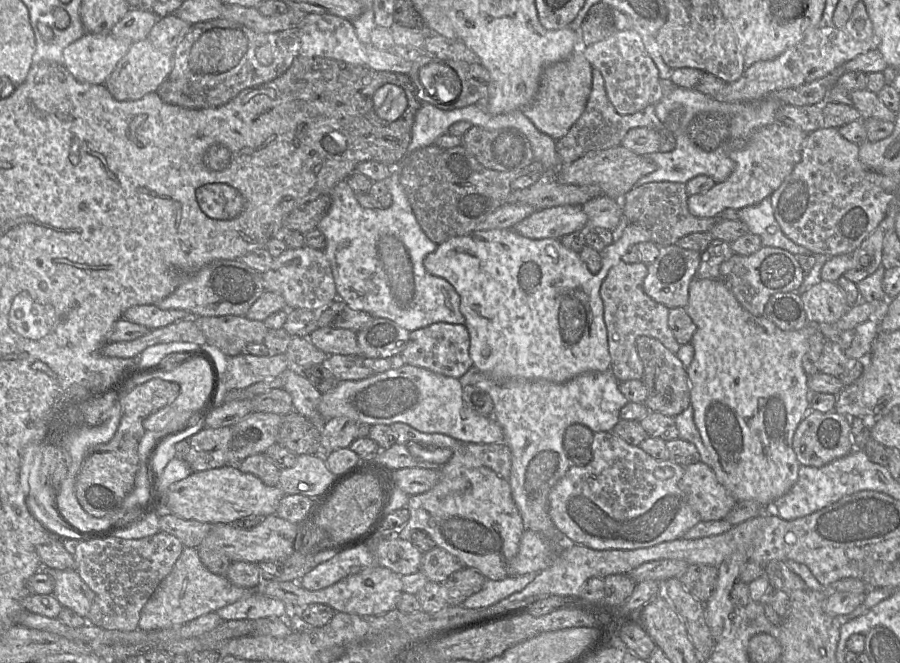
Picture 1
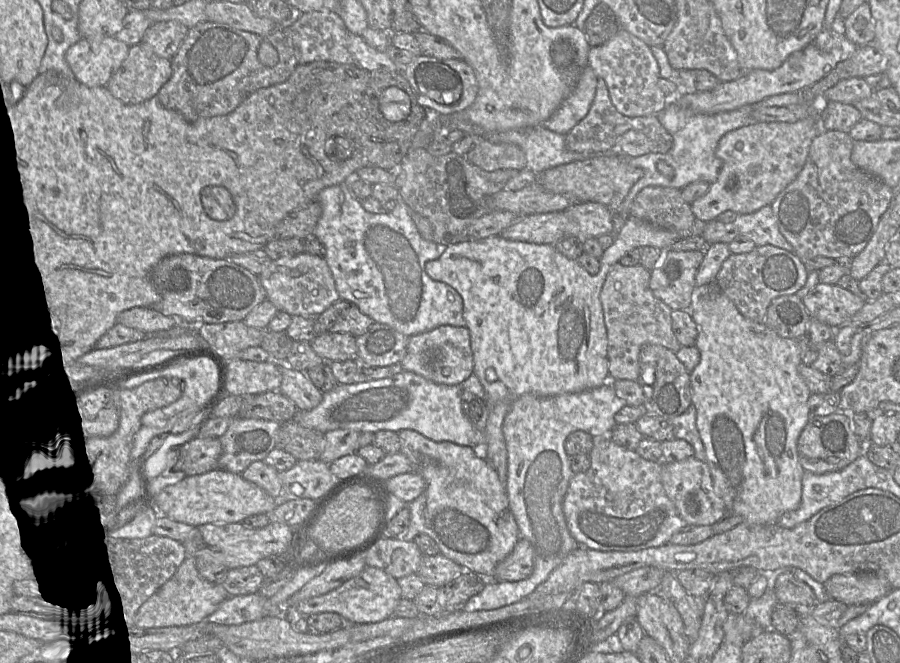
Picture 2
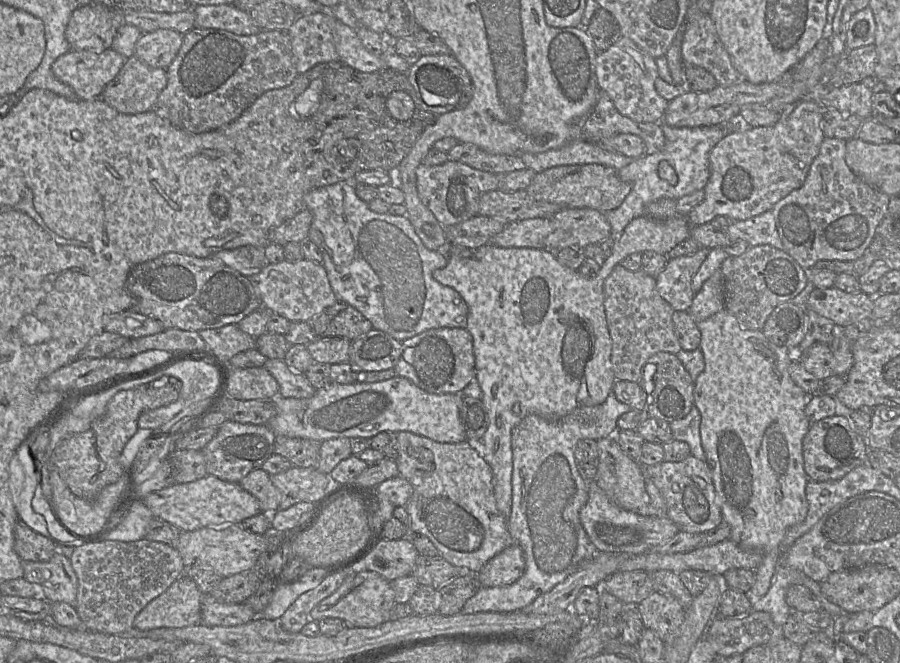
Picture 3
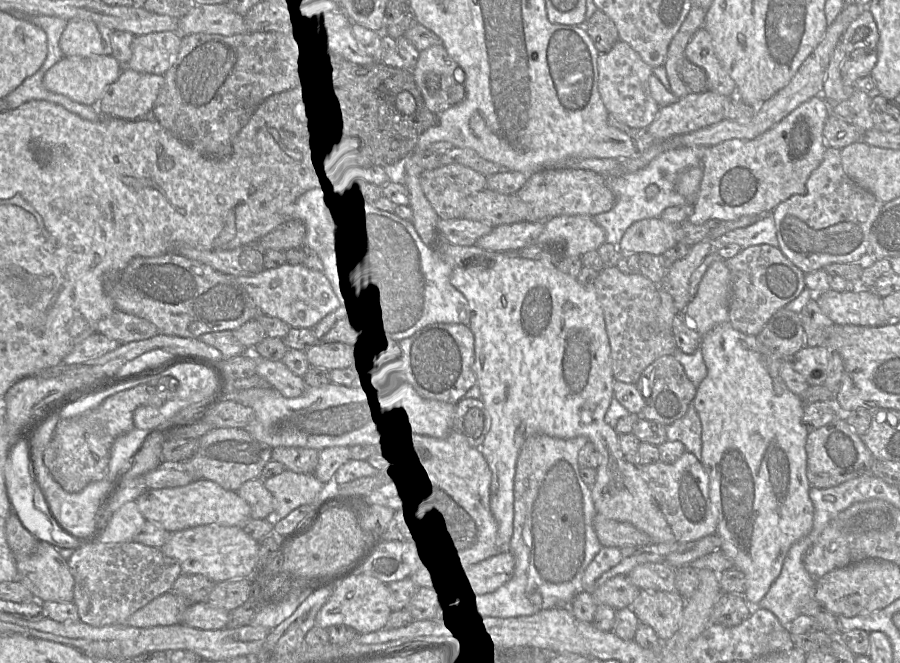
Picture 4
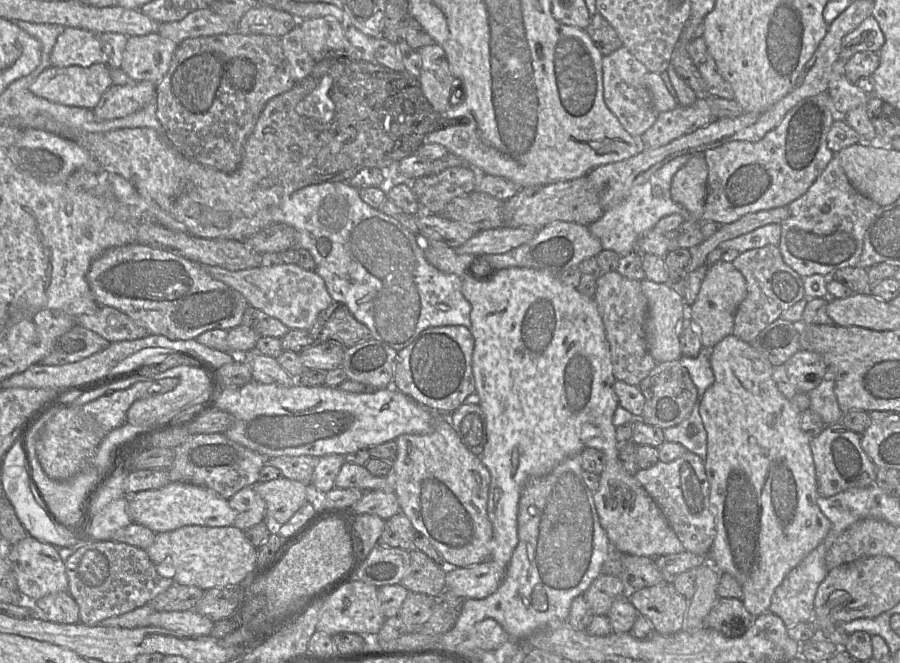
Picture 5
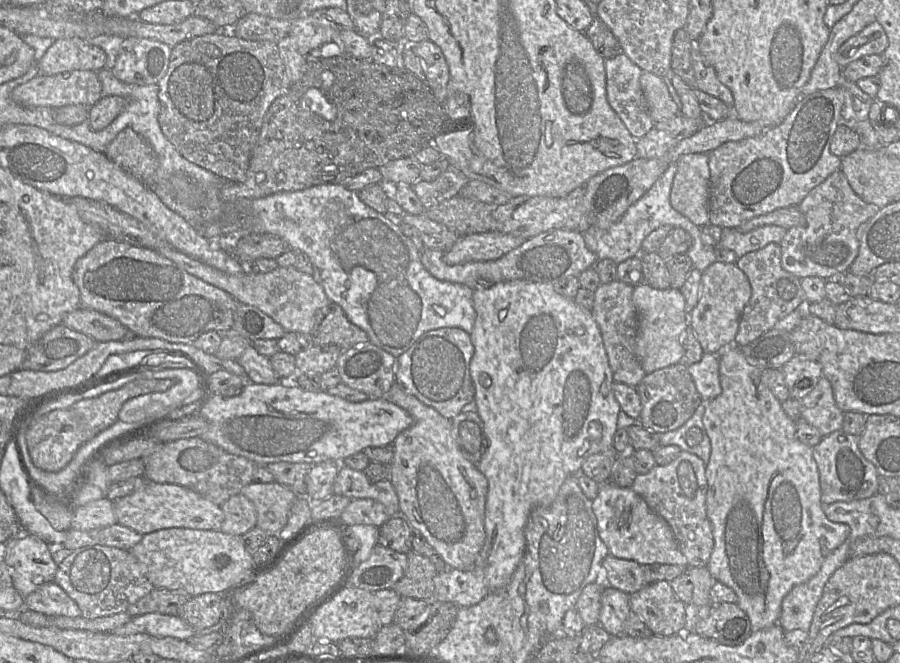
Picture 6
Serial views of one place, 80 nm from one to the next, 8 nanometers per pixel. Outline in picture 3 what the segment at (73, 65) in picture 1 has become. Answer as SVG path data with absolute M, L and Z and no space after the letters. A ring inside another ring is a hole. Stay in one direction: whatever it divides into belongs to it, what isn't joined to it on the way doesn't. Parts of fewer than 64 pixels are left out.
M112 47L102 52L71 49L52 64L54 76L69 85L79 99L101 98L106 85L121 70L126 58Z

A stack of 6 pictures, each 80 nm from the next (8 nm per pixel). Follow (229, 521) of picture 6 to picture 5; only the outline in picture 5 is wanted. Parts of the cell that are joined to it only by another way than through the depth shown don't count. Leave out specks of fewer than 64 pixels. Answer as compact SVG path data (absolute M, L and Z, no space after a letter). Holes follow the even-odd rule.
M252 486L236 492L228 502L237 513L233 526L242 531L266 519L266 503Z

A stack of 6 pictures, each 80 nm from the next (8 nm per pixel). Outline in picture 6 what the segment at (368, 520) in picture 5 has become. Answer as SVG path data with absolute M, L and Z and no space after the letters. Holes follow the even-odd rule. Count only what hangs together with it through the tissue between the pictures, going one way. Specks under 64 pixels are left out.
M356 524L348 526L346 539L352 553L352 569L367 560L378 543L379 528L373 525Z

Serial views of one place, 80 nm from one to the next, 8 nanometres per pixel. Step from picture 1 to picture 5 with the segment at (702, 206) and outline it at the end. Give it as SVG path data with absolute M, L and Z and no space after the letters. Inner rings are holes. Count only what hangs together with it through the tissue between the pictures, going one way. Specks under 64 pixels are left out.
M827 92L806 98L786 113L781 122L757 142L731 141L703 153L708 166L707 196L700 222L730 224L742 216L778 207L788 207L804 195L835 153L827 145L828 132L838 117Z

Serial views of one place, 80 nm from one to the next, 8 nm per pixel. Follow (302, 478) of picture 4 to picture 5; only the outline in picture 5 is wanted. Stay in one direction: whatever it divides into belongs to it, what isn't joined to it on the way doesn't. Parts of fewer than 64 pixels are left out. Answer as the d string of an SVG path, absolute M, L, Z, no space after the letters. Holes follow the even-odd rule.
M283 476L252 487L265 501L266 520L274 526L285 524L307 502L307 484Z

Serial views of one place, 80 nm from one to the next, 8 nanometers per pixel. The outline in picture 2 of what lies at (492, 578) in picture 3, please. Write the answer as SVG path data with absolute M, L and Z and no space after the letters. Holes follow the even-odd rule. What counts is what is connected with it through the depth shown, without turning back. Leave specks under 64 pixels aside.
M520 538L513 551L499 562L493 578L496 581L520 581L529 577L534 570L534 548Z

